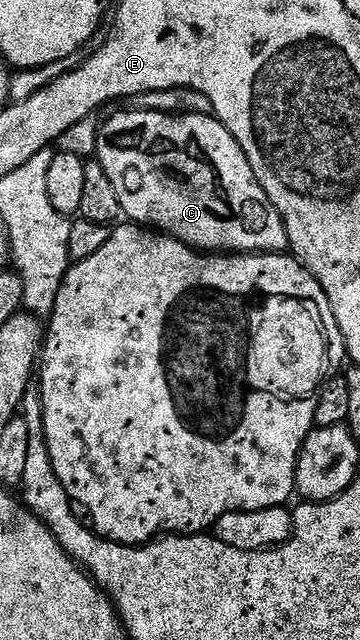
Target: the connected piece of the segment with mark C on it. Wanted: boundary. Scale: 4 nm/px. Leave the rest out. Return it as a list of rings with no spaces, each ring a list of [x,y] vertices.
[[[132,107],[126,110],[100,122],[95,159],[107,171],[107,179],[111,179],[115,195],[119,195],[121,212],[130,222],[160,231],[209,255],[284,253],[289,249],[284,219],[271,199],[267,199],[267,191],[259,187],[251,163],[243,155],[243,147],[235,143],[235,135],[221,121],[207,114],[182,112],[178,115]]]

